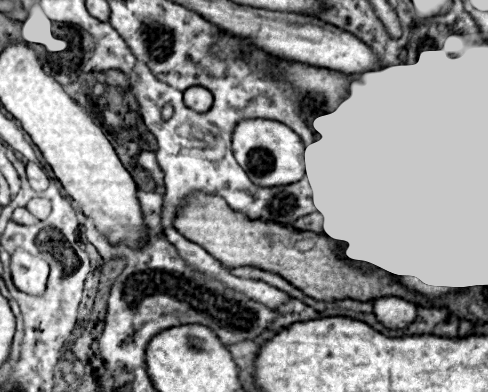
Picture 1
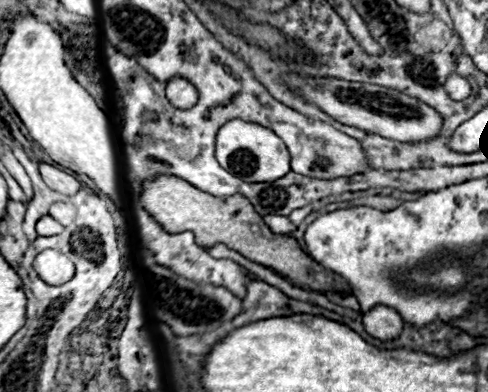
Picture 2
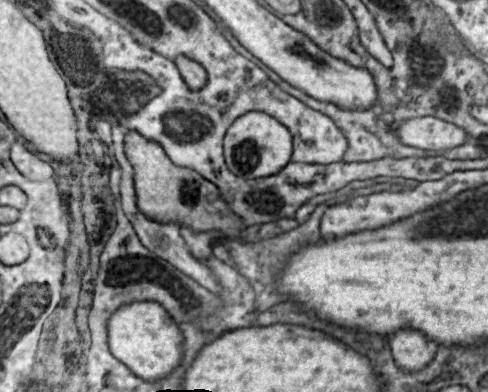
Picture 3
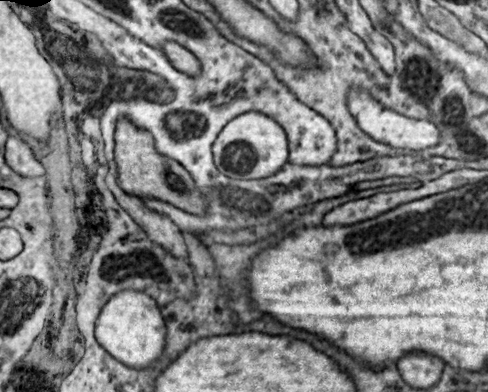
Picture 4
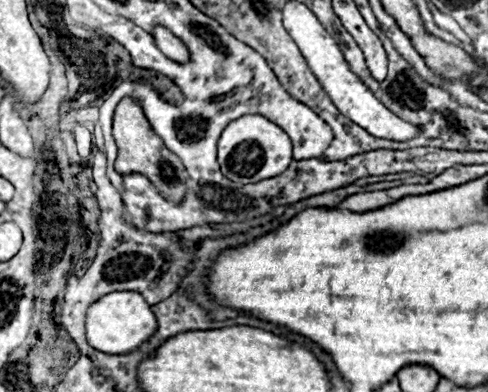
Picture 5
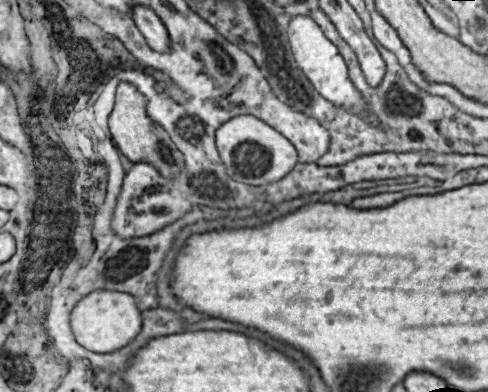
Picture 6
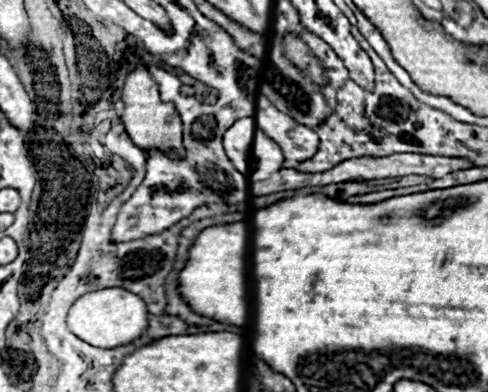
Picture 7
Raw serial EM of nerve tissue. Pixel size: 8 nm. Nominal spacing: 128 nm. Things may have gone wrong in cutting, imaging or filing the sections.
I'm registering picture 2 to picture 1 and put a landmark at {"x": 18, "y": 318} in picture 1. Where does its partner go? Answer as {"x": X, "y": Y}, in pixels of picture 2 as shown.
{"x": 38, "y": 313}

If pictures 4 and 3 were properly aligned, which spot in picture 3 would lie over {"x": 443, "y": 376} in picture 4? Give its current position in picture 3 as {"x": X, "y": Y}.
{"x": 438, "y": 373}

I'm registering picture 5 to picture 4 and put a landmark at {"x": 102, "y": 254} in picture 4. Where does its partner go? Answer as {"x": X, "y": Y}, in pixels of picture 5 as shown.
{"x": 102, "y": 257}

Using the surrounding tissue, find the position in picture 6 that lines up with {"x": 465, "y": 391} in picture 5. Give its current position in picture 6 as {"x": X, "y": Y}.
{"x": 471, "y": 388}

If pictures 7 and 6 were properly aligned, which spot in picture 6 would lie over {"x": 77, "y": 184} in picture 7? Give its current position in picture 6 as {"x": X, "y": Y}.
{"x": 65, "y": 183}

